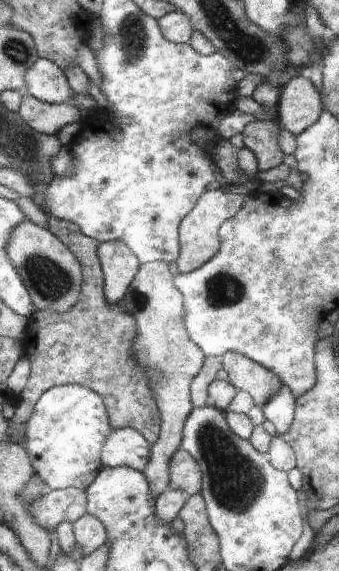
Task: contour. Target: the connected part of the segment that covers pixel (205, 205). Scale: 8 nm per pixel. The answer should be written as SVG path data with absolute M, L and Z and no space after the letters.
M209 188L197 200L197 204L187 216L183 217L178 228L180 240L180 257L177 260L178 270L181 273L189 273L206 264L220 249L219 227L225 220L233 218L243 206L248 195L223 192L221 188Z

